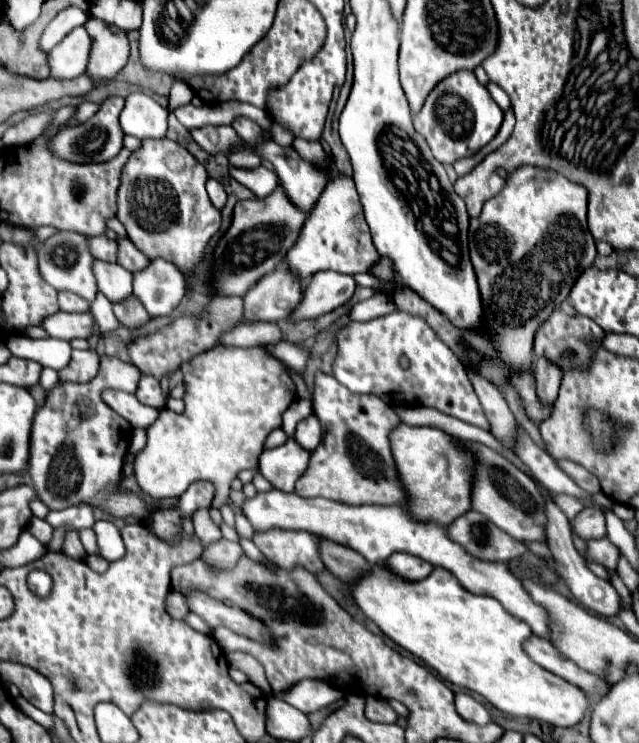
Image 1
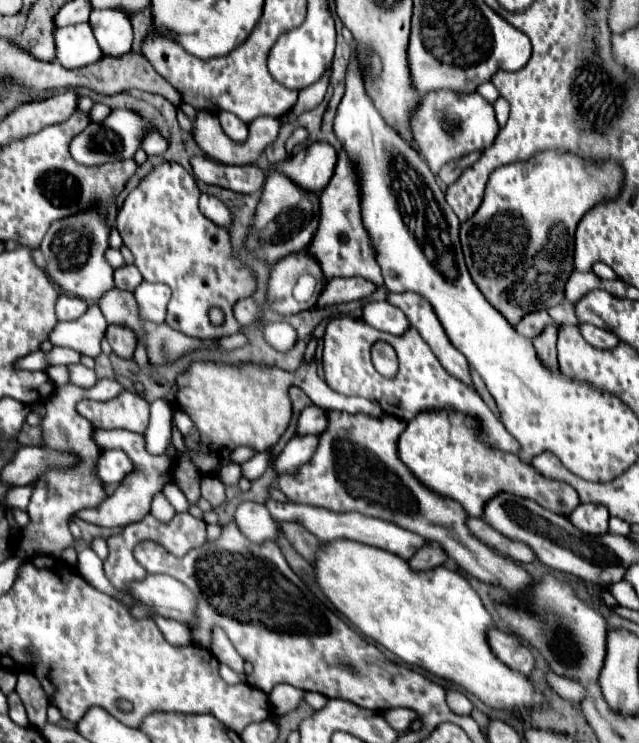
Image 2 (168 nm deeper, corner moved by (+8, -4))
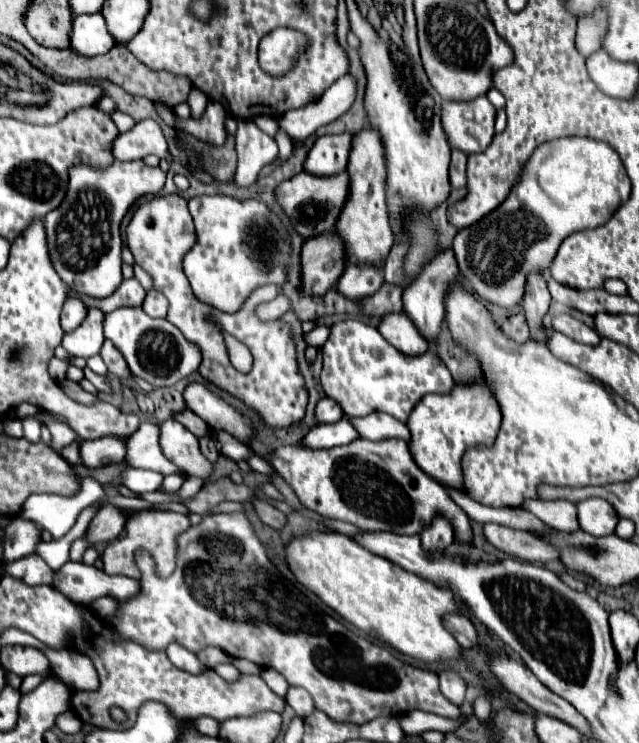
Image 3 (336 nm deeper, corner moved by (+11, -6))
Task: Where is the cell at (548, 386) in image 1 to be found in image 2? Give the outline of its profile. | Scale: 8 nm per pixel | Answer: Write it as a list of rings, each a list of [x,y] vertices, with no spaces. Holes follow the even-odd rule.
[[[547,328],[543,334],[539,334],[533,340],[533,346],[537,350],[539,360],[545,364],[545,368],[551,368],[551,370],[555,370],[555,366],[557,366],[555,340],[557,340],[557,330],[555,328]]]

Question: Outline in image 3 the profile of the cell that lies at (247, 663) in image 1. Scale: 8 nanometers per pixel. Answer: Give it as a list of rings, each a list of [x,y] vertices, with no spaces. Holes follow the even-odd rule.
[[[234,658],[232,664],[242,672],[242,674],[258,674],[260,672],[260,666],[256,666],[254,662],[250,660],[242,660],[242,658]]]

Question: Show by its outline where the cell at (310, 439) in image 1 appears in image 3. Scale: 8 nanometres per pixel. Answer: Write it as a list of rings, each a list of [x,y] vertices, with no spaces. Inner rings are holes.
[[[322,398],[316,406],[316,418],[320,424],[332,424],[338,422],[344,416],[344,410],[340,404],[336,404],[332,398]]]

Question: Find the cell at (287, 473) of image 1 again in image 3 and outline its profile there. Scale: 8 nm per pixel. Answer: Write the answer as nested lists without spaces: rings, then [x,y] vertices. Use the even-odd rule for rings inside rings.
[[[342,418],[334,424],[318,424],[308,432],[308,436],[304,436],[302,444],[310,448],[332,448],[354,442],[356,438],[360,438],[358,430],[350,424],[348,418]]]

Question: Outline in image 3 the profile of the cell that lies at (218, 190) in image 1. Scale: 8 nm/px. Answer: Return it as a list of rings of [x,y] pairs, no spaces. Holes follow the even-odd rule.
[[[196,196],[188,202],[190,214],[196,224],[196,244],[182,260],[182,270],[192,286],[194,296],[222,312],[238,312],[246,298],[256,290],[256,286],[264,284],[276,284],[282,286],[288,280],[288,266],[290,266],[290,234],[288,224],[274,214],[268,204],[264,204],[258,198],[238,200],[232,196]]]

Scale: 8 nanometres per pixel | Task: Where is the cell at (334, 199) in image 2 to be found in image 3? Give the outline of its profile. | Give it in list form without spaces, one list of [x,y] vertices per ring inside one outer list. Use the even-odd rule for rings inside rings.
[[[364,128],[352,140],[352,152],[348,162],[350,176],[350,196],[336,224],[338,236],[344,240],[348,250],[348,264],[356,262],[378,262],[388,256],[388,248],[394,244],[394,234],[388,224],[388,208],[386,208],[386,158],[384,158],[384,142],[380,132],[374,128]]]

